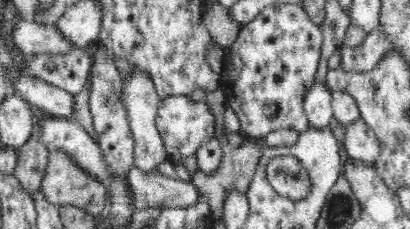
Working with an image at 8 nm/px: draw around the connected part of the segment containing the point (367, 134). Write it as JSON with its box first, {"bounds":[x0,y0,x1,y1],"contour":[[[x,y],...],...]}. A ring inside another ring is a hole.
{"bounds":[344,119,380,165],"contour":[[[363,119],[346,127],[344,147],[349,158],[374,165],[380,155],[380,142],[374,130]]]}

